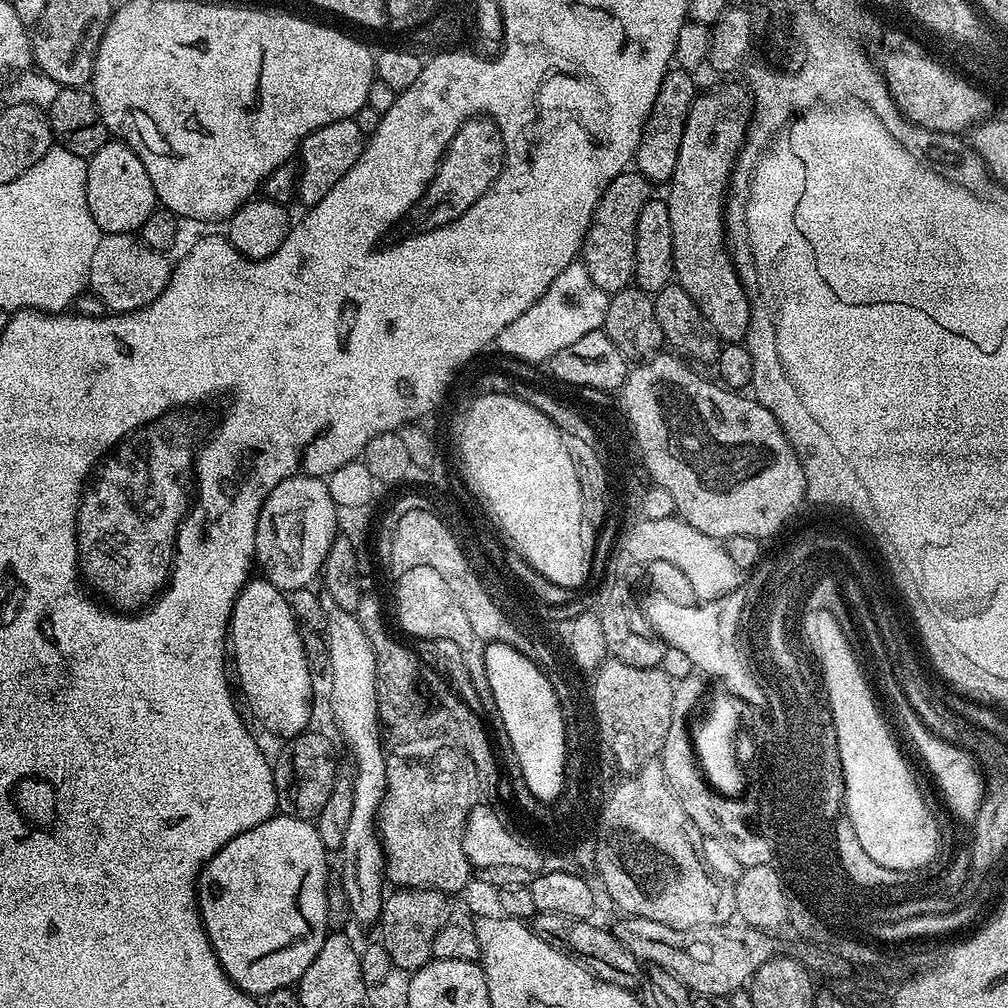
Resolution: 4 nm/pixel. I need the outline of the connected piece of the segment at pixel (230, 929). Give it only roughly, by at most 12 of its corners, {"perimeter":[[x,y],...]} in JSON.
{"perimeter":[[277,814],[196,881],[222,970],[263,998],[330,935],[313,821]]}

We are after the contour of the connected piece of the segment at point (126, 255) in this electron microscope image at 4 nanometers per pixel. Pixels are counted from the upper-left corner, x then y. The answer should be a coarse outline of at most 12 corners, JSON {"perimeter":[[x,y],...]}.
{"perimeter":[[101,235],[88,283],[112,314],[166,290],[173,261],[135,235]]}

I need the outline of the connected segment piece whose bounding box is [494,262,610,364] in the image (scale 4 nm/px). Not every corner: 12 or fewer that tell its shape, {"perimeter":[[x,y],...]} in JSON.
{"perimeter":[[574,262],[495,347],[547,362],[603,329],[609,293]]}

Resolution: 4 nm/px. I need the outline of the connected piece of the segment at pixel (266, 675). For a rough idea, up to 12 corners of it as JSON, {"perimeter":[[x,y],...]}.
{"perimeter":[[249,579],[230,656],[268,732],[309,727],[313,669],[291,599]]}

